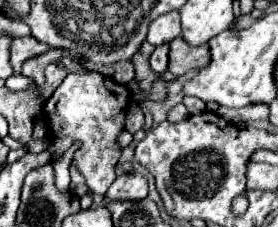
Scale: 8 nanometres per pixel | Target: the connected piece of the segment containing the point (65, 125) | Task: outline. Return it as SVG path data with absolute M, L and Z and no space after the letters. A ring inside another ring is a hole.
M99 72L69 74L63 84L53 92L53 96L45 102L45 116L51 134L69 136L83 142L81 150L75 152L75 162L93 194L105 196L107 188L115 180L115 168L121 158L117 138L125 130L125 110L129 102L131 90ZM51 106L55 106L55 114L51 112Z

